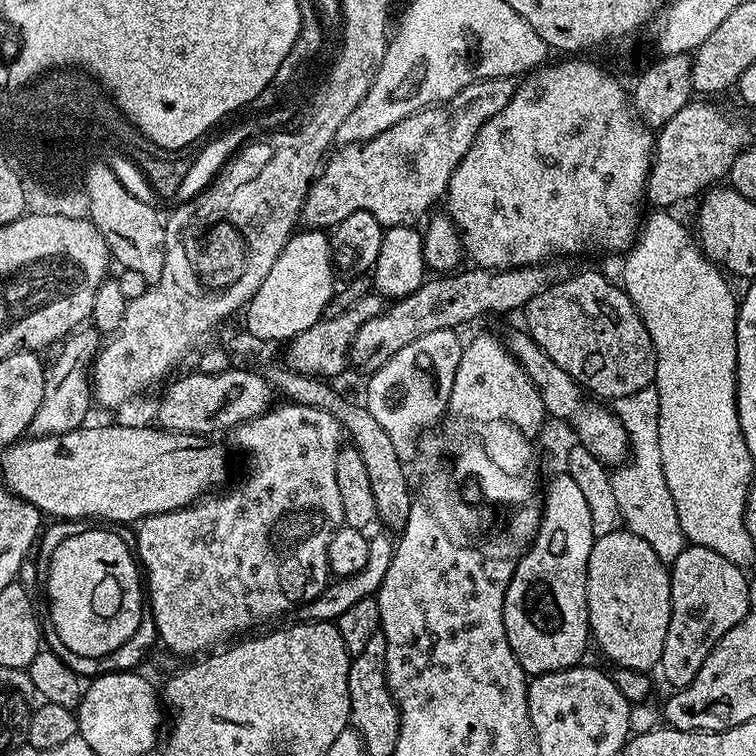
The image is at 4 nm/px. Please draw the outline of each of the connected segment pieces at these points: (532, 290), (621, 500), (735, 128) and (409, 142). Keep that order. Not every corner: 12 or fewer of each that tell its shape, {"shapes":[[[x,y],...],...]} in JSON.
{"shapes":[[[564,262],[468,266],[367,320],[350,360],[377,372],[422,334],[522,310]],[[655,387],[614,401],[630,459],[611,473],[623,527],[671,562],[686,539],[644,420]],[[707,99],[654,136],[646,200],[668,210],[719,185],[748,128]],[[511,76],[333,151],[303,223],[423,221]]]}

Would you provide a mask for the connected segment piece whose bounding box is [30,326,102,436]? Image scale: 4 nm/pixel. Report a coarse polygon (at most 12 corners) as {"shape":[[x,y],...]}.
{"shape":[[81,327],[44,377],[32,436],[81,427],[94,408],[101,333]]}

